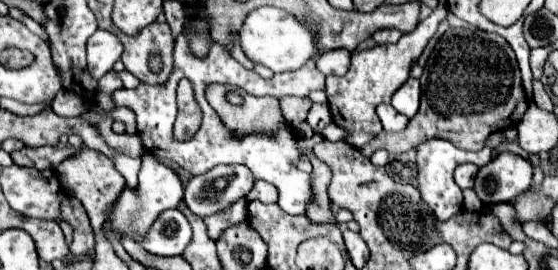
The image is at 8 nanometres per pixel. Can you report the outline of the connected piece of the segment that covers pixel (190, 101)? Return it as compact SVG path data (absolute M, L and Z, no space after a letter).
M182 79L178 83L178 117L173 126L176 139L190 139L202 123L202 111L194 99L194 91L190 81Z

